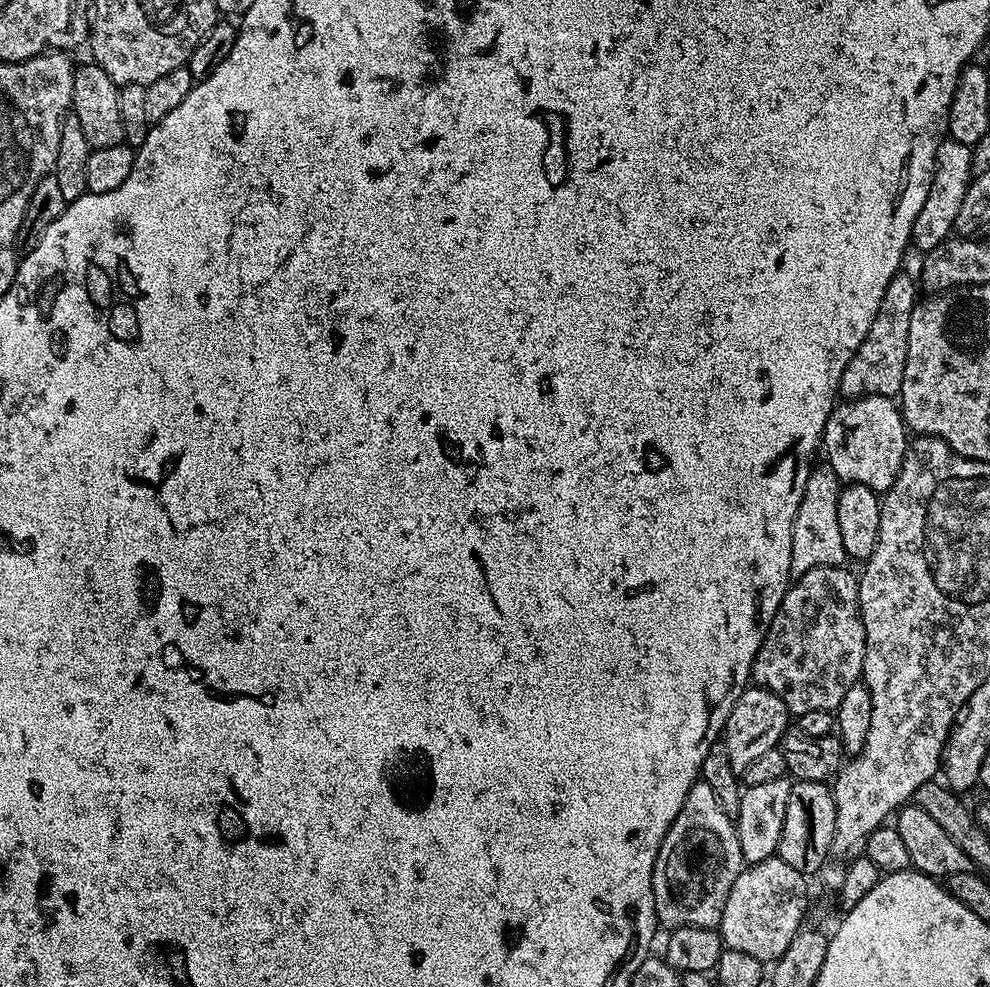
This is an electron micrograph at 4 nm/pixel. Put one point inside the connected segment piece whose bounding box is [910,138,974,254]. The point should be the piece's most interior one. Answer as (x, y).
(936, 222)

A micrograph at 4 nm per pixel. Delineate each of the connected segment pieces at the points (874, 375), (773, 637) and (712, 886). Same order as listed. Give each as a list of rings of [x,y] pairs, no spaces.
[[[901,270],[894,278],[890,278],[890,282],[886,286],[886,294],[882,294],[882,306],[878,306],[878,314],[874,314],[874,322],[870,326],[862,346],[858,346],[854,358],[850,358],[850,362],[842,374],[839,391],[841,397],[886,396],[892,398],[899,393],[902,386],[902,374],[906,370],[906,346],[910,338],[910,314],[914,314],[914,306],[918,302],[918,296],[916,296],[916,288],[918,292],[917,281],[913,277],[912,281],[906,272]]]
[[[822,566],[802,574],[785,592],[752,663],[751,683],[778,694],[793,717],[798,718],[810,710],[832,712],[842,702],[846,690],[861,679],[866,634],[860,620],[860,586],[857,573],[846,569],[844,566]]]
[[[697,779],[686,794],[686,802],[682,802],[682,810],[678,810],[678,818],[664,835],[654,862],[652,889],[657,921],[668,930],[682,926],[716,928],[722,910],[726,910],[726,898],[730,898],[730,886],[745,867],[733,817],[722,810],[704,779]]]

